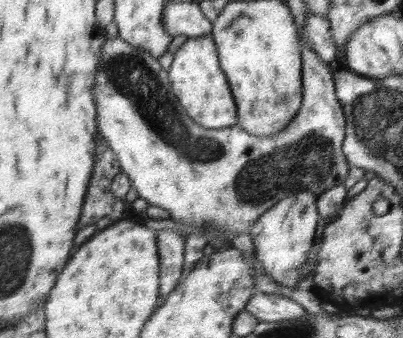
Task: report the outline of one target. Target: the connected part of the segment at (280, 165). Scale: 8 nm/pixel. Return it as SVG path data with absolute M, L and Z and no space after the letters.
M119 35L113 38L105 38L103 48L101 48L101 53L98 56L97 72L95 72L95 82L93 82L93 99L95 99L95 105L97 105L98 132L103 136L103 139L105 139L109 144L109 147L115 153L122 172L129 178L129 181L135 191L137 191L138 196L148 200L150 205L156 205L157 207L166 209L170 212L171 219L175 222L182 222L185 226L196 223L202 227L207 223L213 223L217 226L217 229L212 229L210 233L207 234L206 238L210 239L211 236L225 236L223 235L224 231L248 233L250 226L255 223L255 220L257 220L263 212L269 210L271 206L287 196L309 190L309 192L315 194L315 197L319 197L319 194L325 192L326 189L337 184L343 184L348 177L348 173L353 172L354 170L352 166L349 165L342 151L345 137L345 117L341 104L335 95L333 70L327 63L323 63L323 61L317 57L317 53L315 53L313 49L307 47L307 43L300 41L300 45L302 59L301 107L299 108L297 115L291 120L291 123L283 129L283 131L279 131L279 133L273 134L272 136L255 136L239 127L238 123L229 126L228 128L221 129L209 129L196 124L181 107L177 96L172 93L168 73L161 68L158 58L151 56L149 51L143 48L137 48L137 46L128 44Z

